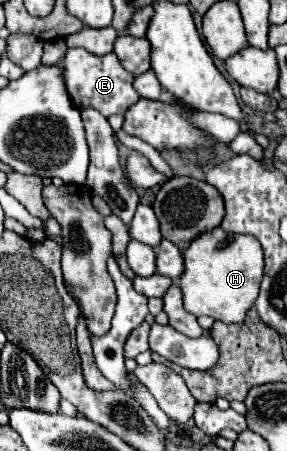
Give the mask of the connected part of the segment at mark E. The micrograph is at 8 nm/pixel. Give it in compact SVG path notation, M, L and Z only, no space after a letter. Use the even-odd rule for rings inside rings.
M74 47L74 49L66 51L60 65L62 65L64 81L66 81L66 91L78 109L94 107L104 117L124 115L128 111L128 107L140 99L140 95L132 89L134 77L120 65L120 61L114 53L98 57L98 55L88 53L82 47Z

